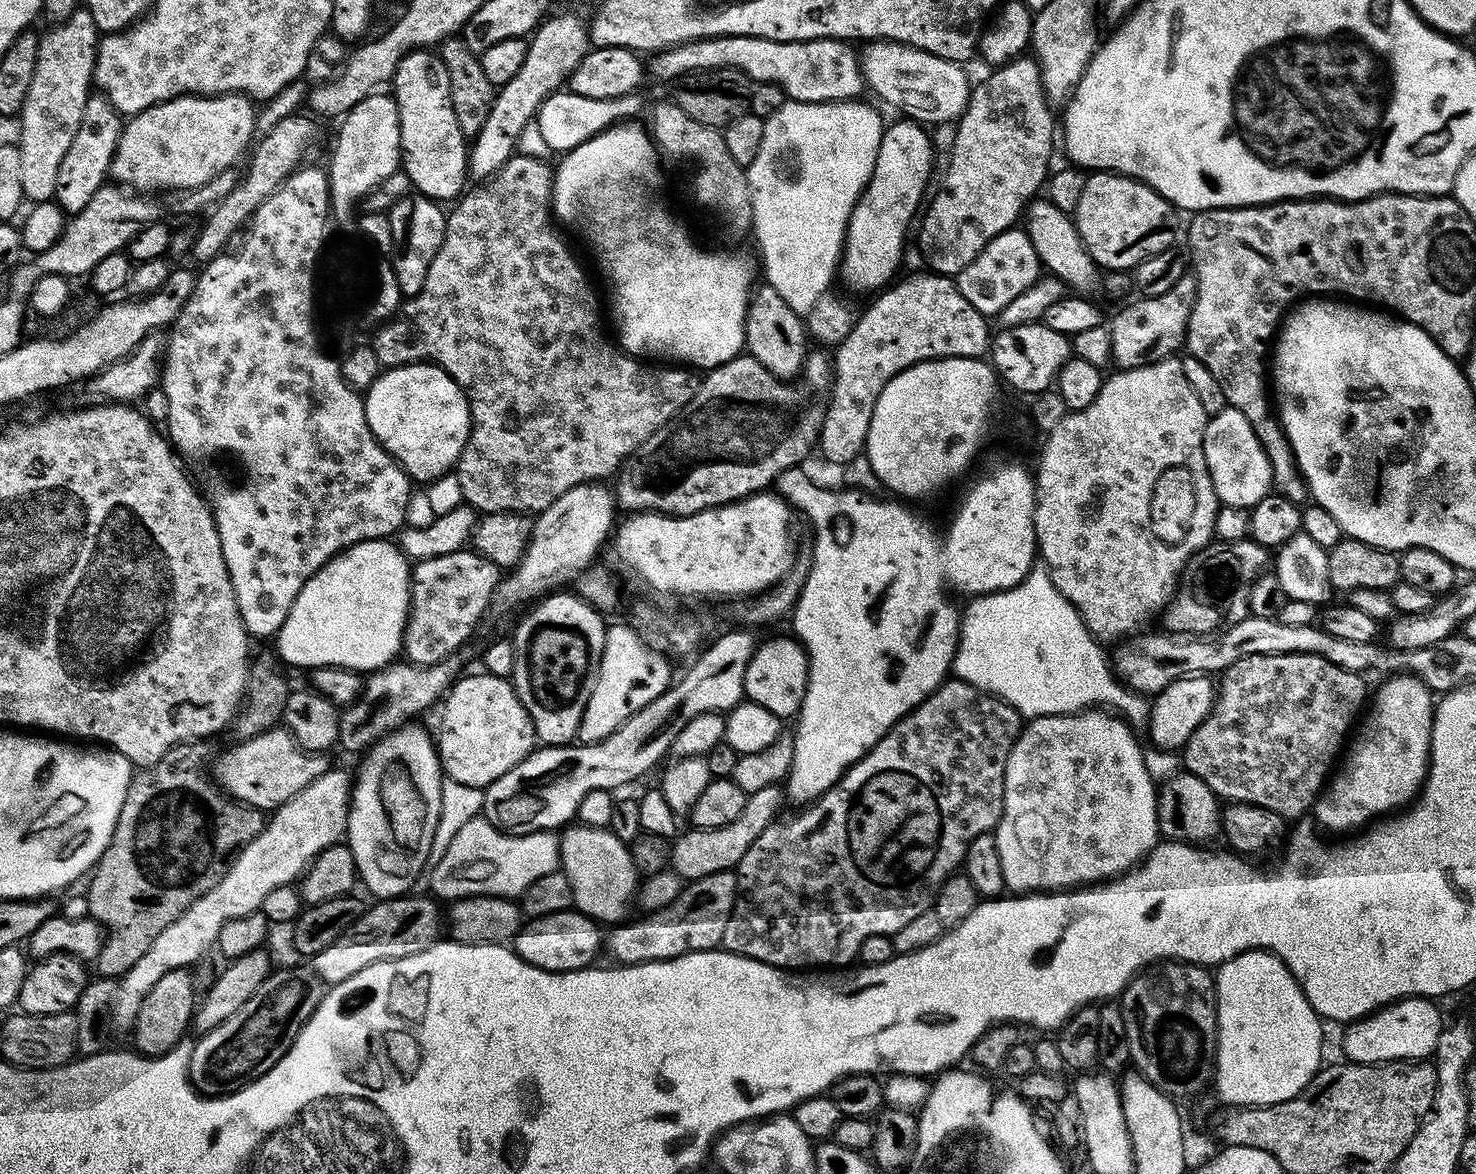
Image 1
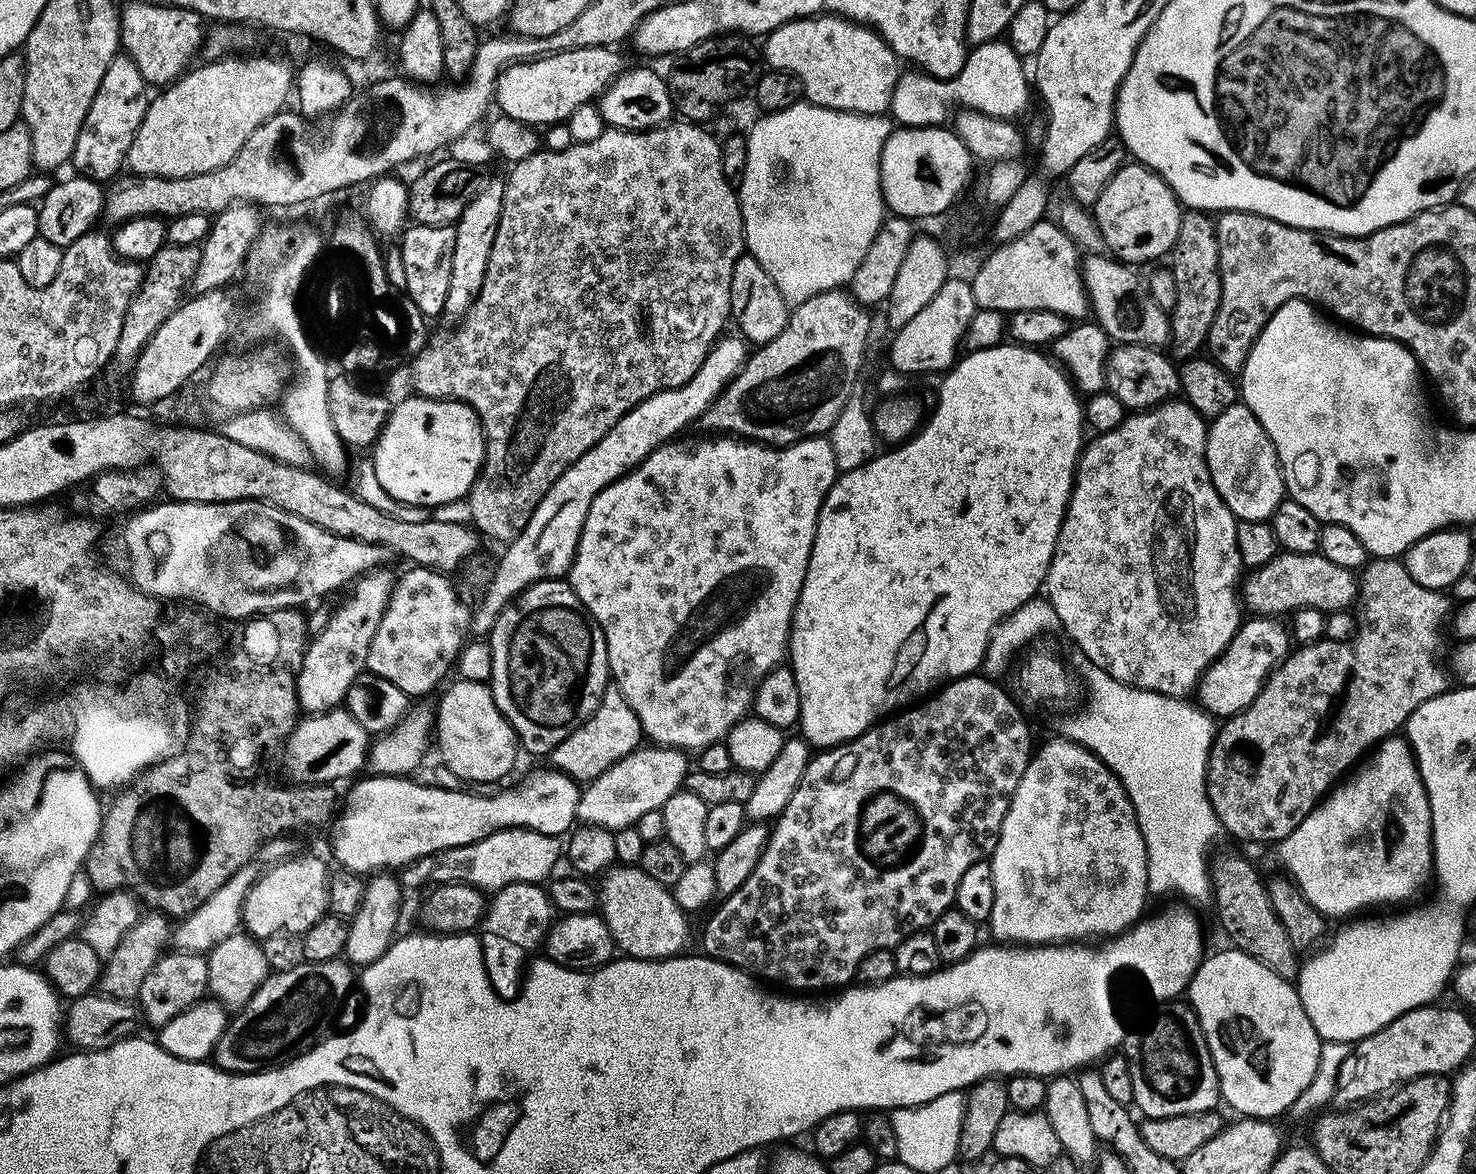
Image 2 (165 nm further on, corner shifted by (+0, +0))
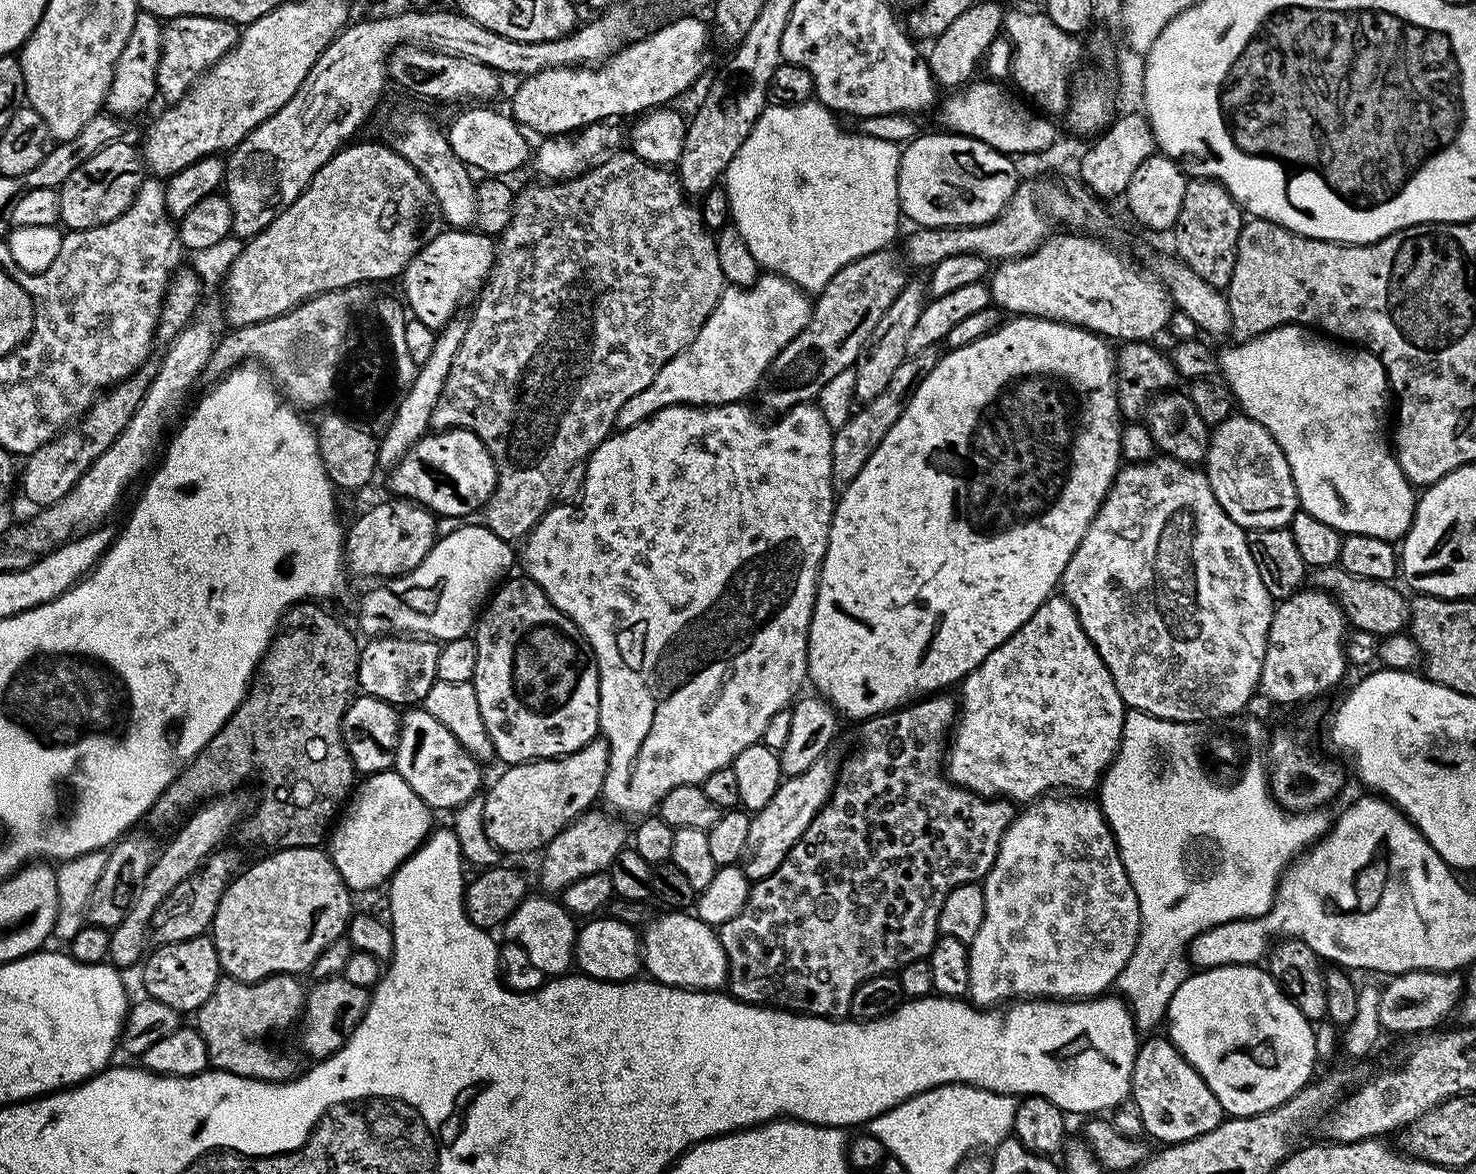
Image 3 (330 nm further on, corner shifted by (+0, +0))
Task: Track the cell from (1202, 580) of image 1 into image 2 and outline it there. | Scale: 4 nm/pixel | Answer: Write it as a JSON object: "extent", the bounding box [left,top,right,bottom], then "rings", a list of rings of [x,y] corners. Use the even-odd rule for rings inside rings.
{"extent":[1242,551,1357,618],"rings":[[[1281,551],[1261,568],[1251,569],[1242,580],[1243,607],[1258,616],[1276,618],[1281,615],[1279,612],[1291,614],[1300,608],[1317,608],[1329,614],[1351,609],[1357,600],[1357,573],[1330,562],[1330,558],[1321,556],[1319,551],[1310,554]]]}

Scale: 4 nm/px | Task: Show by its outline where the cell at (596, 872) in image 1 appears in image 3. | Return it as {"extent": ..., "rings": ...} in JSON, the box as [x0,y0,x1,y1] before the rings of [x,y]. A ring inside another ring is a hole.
{"extent":[642,910,728,992],"rings":[[[664,910],[657,920],[651,920],[642,928],[642,968],[651,979],[695,992],[714,992],[725,987],[728,979],[726,950],[722,950],[713,925],[702,922],[688,910]]]}

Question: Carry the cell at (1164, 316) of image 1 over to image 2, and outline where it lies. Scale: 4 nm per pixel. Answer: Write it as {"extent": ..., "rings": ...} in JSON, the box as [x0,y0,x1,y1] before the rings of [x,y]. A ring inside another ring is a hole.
{"extent":[1170,210,1222,362],"rings":[[[1188,210],[1181,215],[1178,238],[1170,253],[1170,267],[1174,282],[1178,282],[1178,302],[1174,302],[1170,309],[1170,352],[1177,361],[1183,362],[1197,355],[1207,345],[1210,326],[1214,326],[1222,298],[1216,220],[1209,213]]]}

